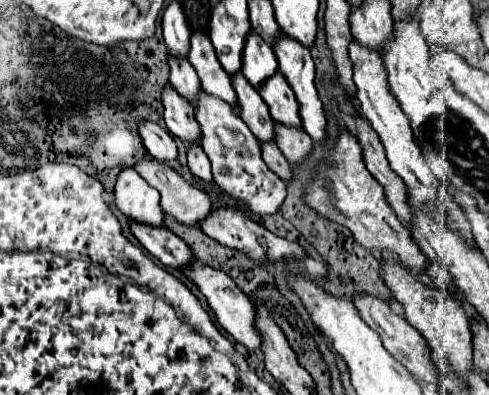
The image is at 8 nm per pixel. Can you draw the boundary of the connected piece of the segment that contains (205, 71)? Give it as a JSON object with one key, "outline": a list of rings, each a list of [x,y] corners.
{"outline":[[[192,31],[188,59],[198,71],[202,89],[210,91],[210,95],[220,97],[234,107],[236,105],[236,93],[232,89],[230,75],[226,75],[226,71],[222,71],[222,65],[218,63],[218,57],[214,55],[214,45],[210,43],[206,33]]]}

